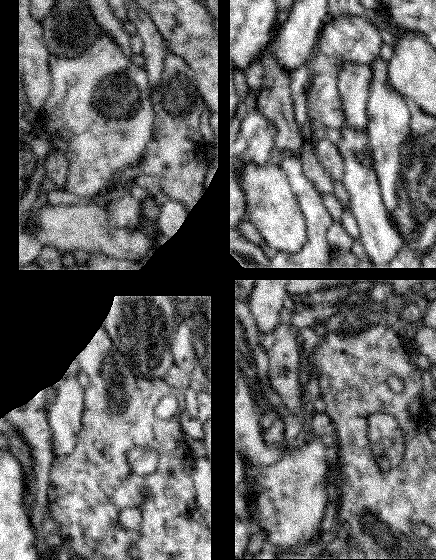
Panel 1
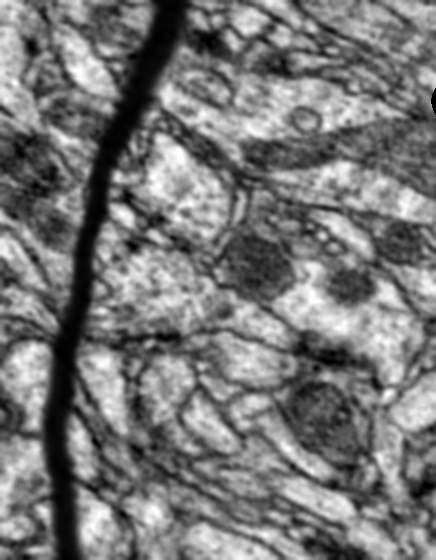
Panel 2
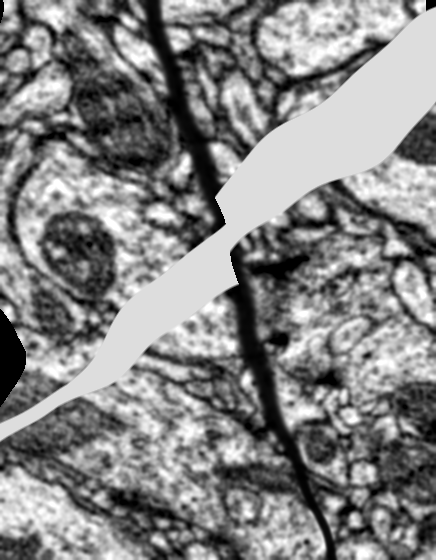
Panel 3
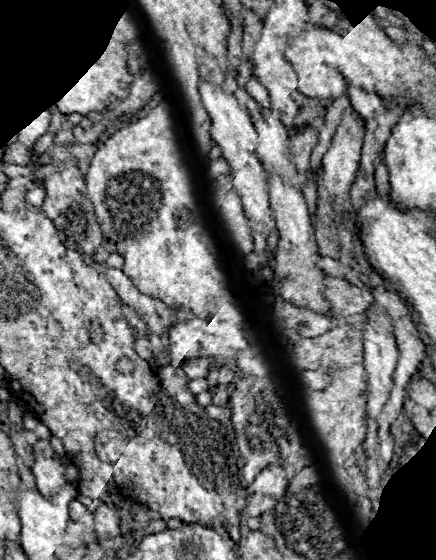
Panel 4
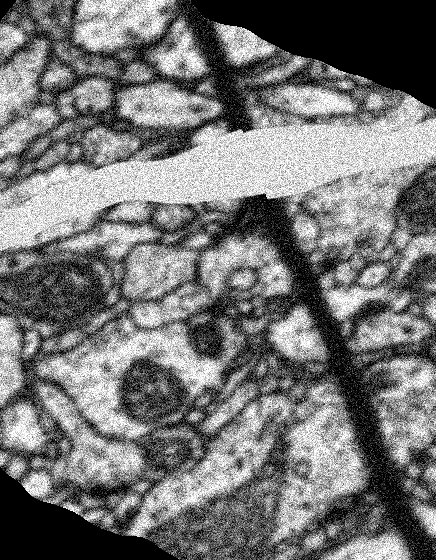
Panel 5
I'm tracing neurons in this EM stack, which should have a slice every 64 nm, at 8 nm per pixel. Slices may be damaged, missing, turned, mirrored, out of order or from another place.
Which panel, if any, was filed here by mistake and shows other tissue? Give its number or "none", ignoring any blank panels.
none

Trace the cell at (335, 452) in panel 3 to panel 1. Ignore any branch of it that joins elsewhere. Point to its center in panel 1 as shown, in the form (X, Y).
(284, 355)

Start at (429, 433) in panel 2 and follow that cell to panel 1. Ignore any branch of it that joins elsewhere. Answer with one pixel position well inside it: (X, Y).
(50, 261)

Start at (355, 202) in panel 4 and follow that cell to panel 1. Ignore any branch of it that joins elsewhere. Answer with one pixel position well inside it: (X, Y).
(254, 75)

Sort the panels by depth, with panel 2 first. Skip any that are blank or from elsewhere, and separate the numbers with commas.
2, 1, 5, 3, 4

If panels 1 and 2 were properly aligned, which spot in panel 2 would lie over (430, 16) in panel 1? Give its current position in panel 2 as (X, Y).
(203, 308)

